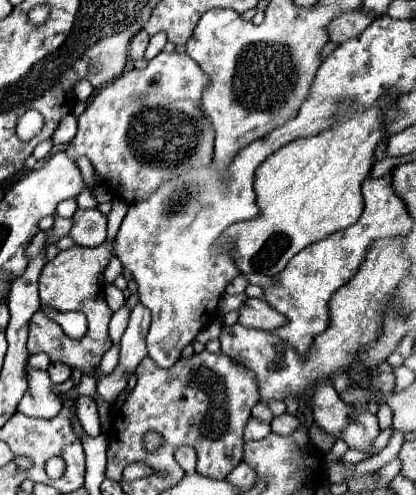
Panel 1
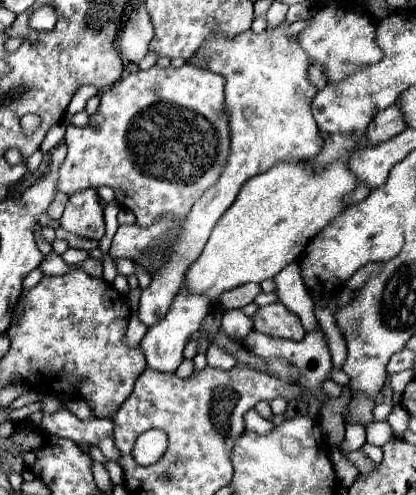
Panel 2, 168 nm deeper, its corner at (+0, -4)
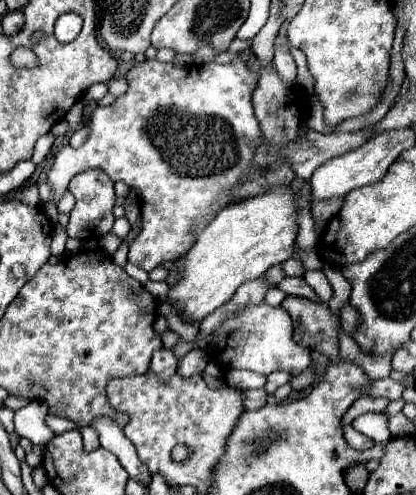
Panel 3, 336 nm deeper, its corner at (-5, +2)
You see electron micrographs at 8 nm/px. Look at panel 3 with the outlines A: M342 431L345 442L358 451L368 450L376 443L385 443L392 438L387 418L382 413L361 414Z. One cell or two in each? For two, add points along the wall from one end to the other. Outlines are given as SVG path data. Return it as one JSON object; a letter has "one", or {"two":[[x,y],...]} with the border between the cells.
{"A":{"two":[[352,424],[355,429],[376,442]]}}

